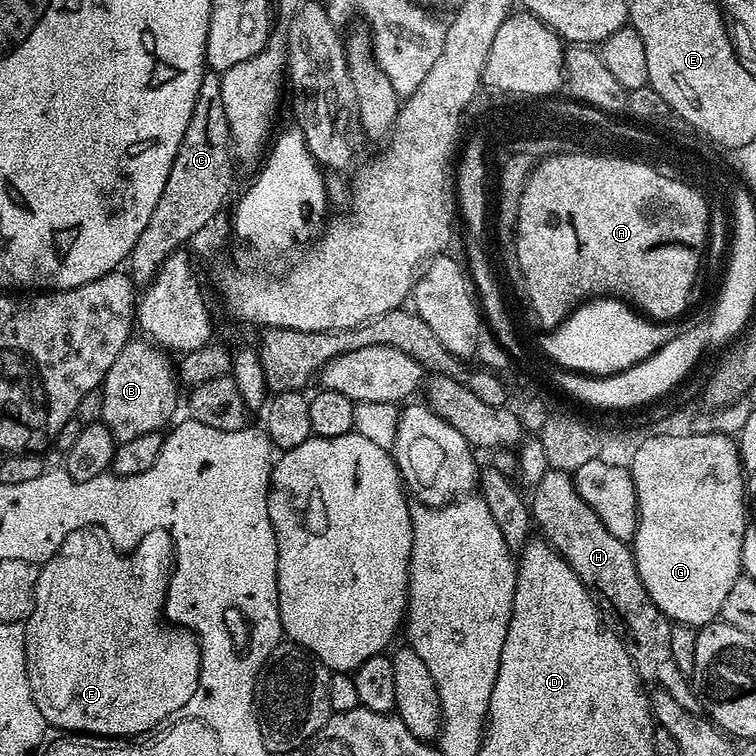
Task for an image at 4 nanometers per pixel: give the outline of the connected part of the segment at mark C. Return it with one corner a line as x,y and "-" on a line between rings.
208,70
202,78
202,86
198,86
190,126
186,126
182,146
178,146
178,154
174,154
174,166
170,166
170,178
166,178
162,198
158,198
150,222
146,222
142,234
138,234
138,242
134,242
134,250
126,261
133,284
148,285
158,274
162,262
166,262
170,254
181,251
198,229
222,211
232,188
232,162
233,144
222,102
222,82
217,73

